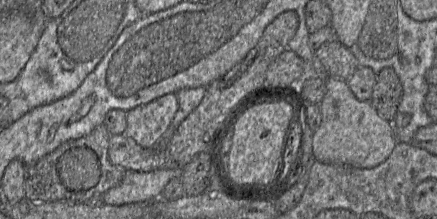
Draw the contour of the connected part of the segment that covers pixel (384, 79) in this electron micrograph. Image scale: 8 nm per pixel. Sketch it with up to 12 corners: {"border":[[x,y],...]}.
{"border":[[393,68],[376,75],[372,106],[393,123],[403,85]]}

